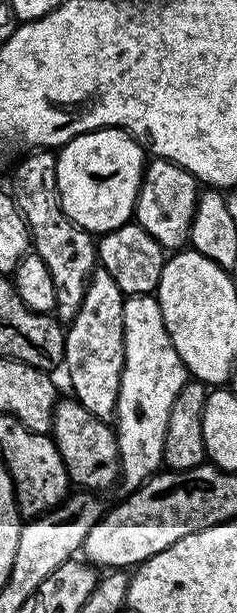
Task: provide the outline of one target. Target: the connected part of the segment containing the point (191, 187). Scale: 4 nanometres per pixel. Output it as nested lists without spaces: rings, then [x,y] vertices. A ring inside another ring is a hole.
[[[152,157],[143,172],[143,186],[135,201],[134,221],[138,222],[141,228],[145,228],[145,232],[149,232],[149,236],[153,236],[153,240],[157,240],[157,244],[161,244],[164,251],[178,252],[188,245],[191,237],[191,221],[200,193],[200,183],[196,182],[188,170],[164,158]]]

